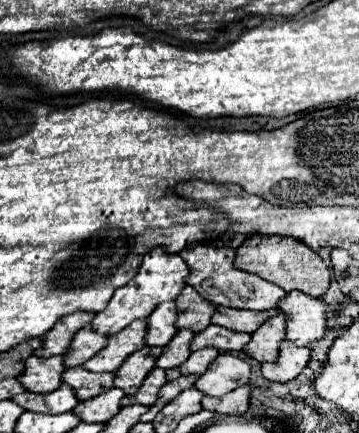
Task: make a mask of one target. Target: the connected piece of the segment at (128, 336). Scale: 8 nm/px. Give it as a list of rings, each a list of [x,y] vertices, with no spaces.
[[[144,320],[128,324],[124,330],[108,336],[106,346],[88,362],[84,362],[84,368],[90,372],[116,372],[120,368],[120,362],[124,362],[124,358],[128,358],[132,350],[140,350],[140,346],[144,346],[144,334]]]

